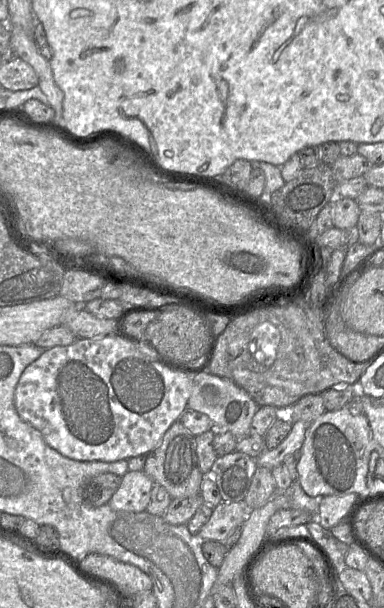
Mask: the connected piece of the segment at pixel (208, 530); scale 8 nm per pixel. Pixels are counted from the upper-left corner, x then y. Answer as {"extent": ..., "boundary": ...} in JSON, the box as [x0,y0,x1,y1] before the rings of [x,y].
{"extent":[197,501,249,542],"boundary":[[[244,501],[221,502],[213,509],[210,519],[202,526],[197,536],[202,541],[224,542],[236,528],[243,525],[249,511]]]}

